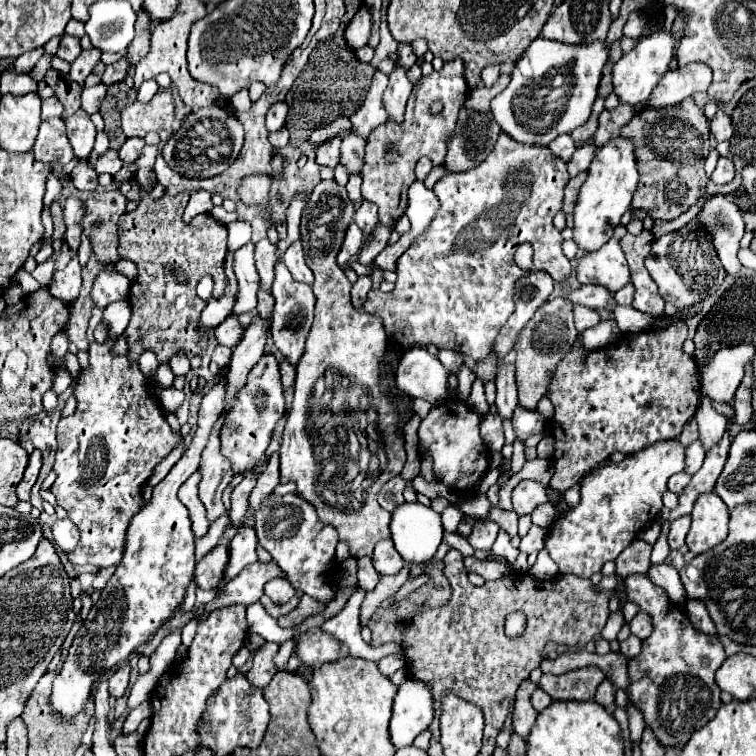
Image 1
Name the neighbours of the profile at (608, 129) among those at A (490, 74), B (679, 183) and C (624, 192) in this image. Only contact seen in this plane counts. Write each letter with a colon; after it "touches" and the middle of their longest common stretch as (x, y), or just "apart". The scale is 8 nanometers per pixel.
A: apart
B: touches (625, 124)
C: touches (607, 142)

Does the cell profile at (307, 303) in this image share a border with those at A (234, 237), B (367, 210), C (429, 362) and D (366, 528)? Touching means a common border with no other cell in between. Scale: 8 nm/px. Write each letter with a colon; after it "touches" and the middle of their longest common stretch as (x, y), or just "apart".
A: apart
B: apart
C: apart
D: touches (311, 326)

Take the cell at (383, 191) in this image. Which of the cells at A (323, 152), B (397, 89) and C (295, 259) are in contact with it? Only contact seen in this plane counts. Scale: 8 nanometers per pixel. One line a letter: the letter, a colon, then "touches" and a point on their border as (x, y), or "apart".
A: apart
B: touches (405, 109)
C: apart

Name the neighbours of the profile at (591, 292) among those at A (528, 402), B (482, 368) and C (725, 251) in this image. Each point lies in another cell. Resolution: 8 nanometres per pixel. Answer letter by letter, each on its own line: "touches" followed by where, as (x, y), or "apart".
A: touches (566, 300)
B: apart
C: apart

